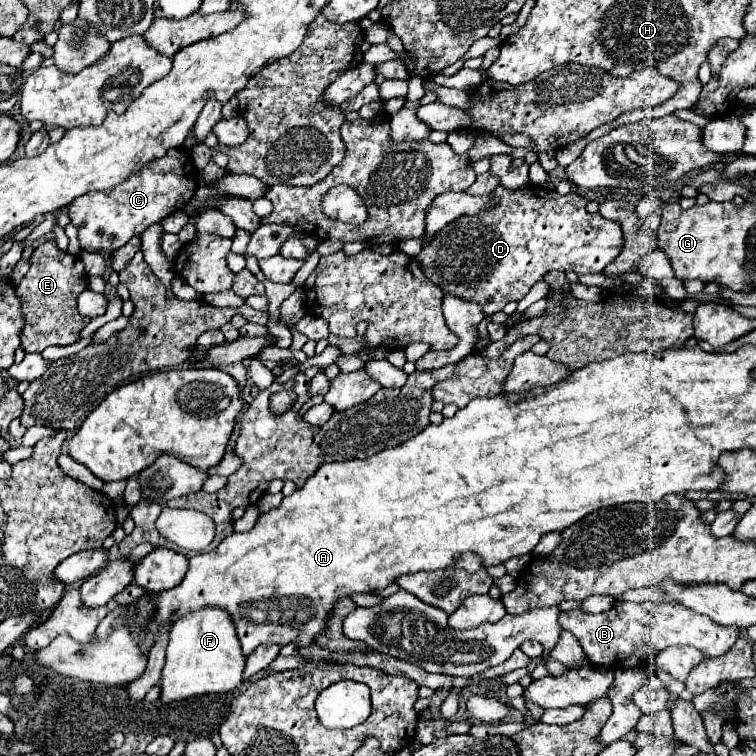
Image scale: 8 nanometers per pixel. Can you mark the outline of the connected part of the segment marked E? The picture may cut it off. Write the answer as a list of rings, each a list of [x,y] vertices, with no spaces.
[[[46,240],[32,252],[30,270],[16,288],[18,300],[22,300],[22,318],[26,322],[20,334],[24,352],[42,352],[46,346],[66,346],[78,340],[88,318],[80,316],[76,298],[86,286],[82,260],[70,252],[62,252],[54,240]]]

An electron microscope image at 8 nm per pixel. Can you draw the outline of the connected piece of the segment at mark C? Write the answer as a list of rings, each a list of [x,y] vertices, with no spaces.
[[[172,148],[164,158],[144,164],[140,172],[130,176],[120,186],[74,198],[68,216],[78,228],[82,250],[108,256],[122,248],[132,236],[142,234],[150,224],[182,210],[182,206],[194,198],[196,188],[196,168],[190,160],[190,152],[186,148]]]

